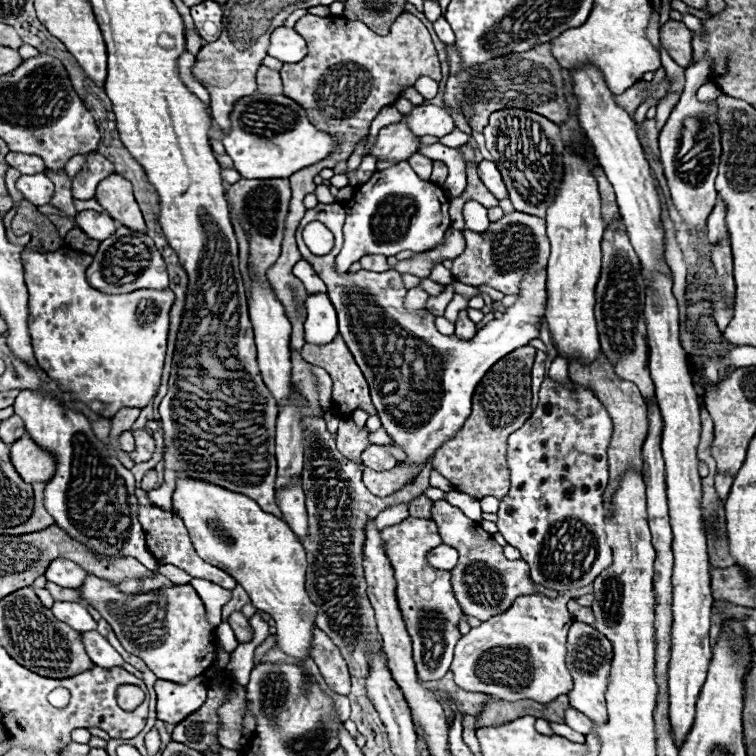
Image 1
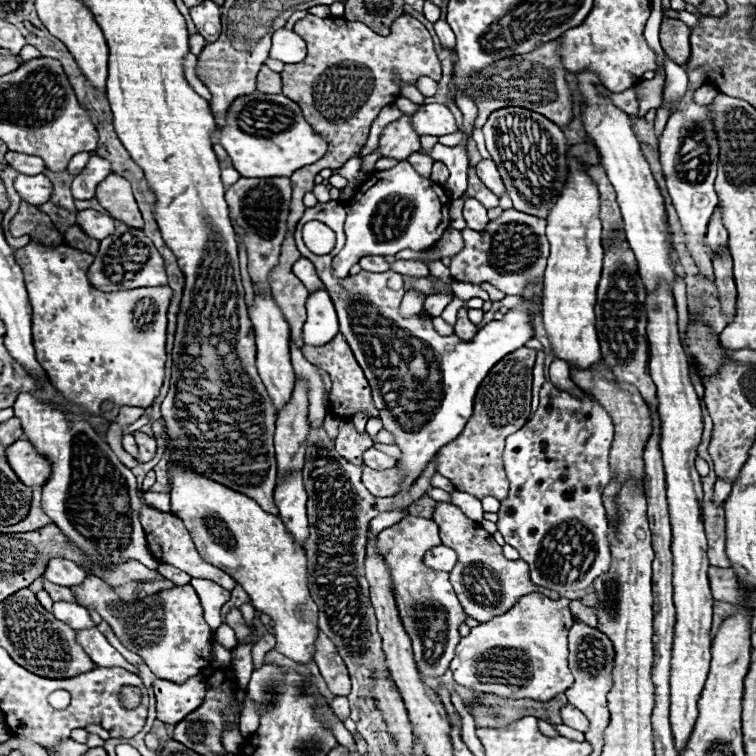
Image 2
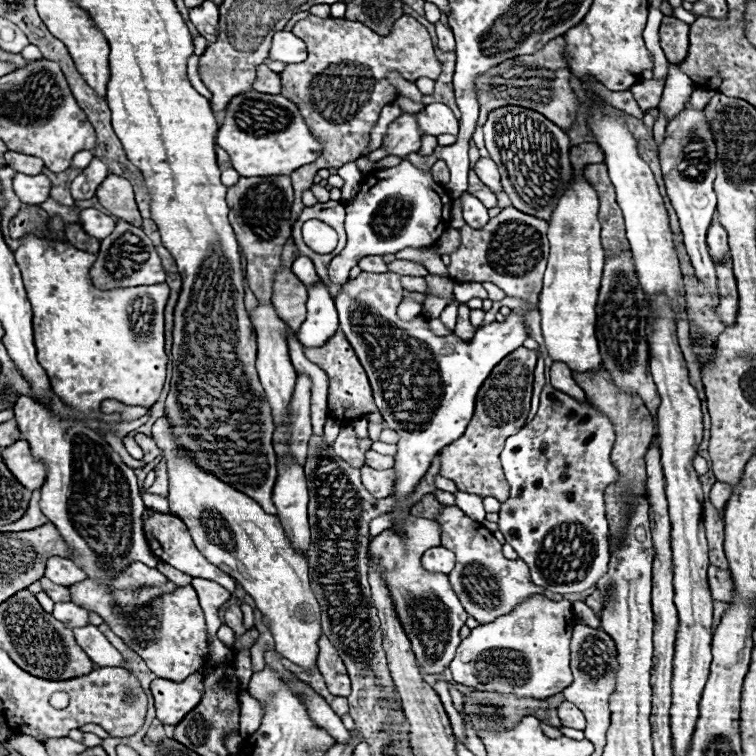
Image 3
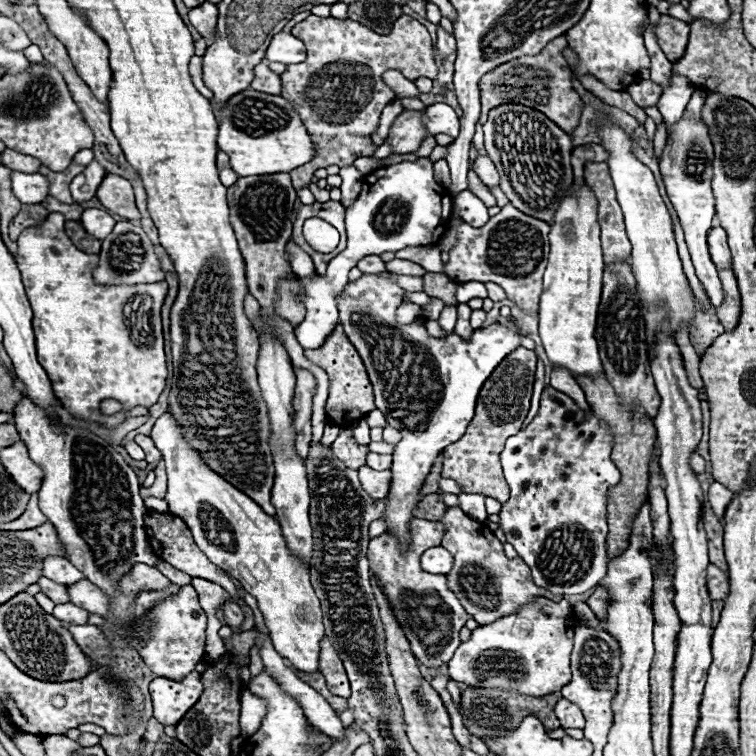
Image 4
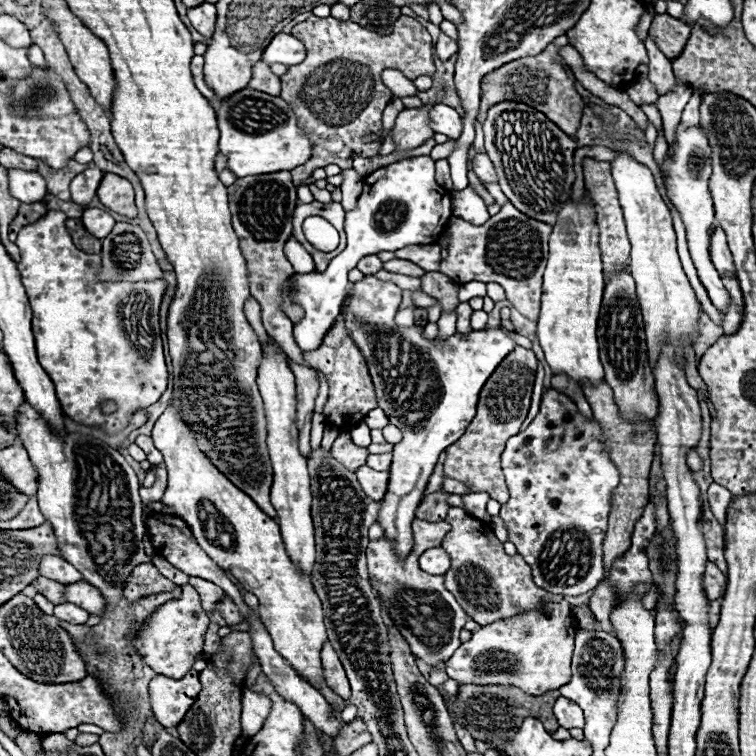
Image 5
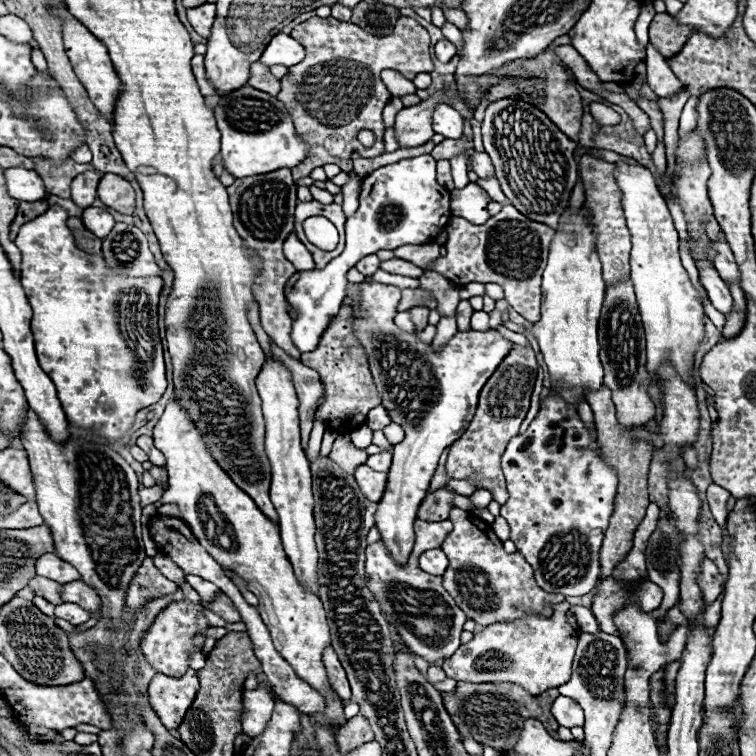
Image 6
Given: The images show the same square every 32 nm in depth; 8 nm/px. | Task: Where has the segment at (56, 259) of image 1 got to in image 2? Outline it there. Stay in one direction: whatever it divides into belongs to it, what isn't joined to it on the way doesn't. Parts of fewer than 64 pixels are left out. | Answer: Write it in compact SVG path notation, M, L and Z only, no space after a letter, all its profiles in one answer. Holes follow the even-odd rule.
M30 240L16 252L16 258L22 266L28 298L32 304L32 336L36 358L46 370L48 380L54 384L58 394L62 394L68 402L82 406L82 410L90 416L100 416L106 422L114 422L118 410L102 412L100 404L104 400L112 400L118 406L152 406L164 382L168 322L166 310L170 304L172 290L168 286L156 286L120 292L100 292L88 282L88 276L84 274L84 266L90 266L94 262L94 256L80 252L68 244L48 248L42 242ZM142 298L150 298L150 310L154 310L154 318L150 318L146 326L138 326L138 318L134 318L134 306L138 306Z

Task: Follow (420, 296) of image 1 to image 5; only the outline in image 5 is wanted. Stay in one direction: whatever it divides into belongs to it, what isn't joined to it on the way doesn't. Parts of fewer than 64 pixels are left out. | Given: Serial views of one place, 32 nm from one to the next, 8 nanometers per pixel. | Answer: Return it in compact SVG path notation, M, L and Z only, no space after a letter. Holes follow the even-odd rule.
M416 306L398 310L398 314L396 314L396 322L398 322L398 326L402 326L402 328L410 328L410 326L414 326L414 314L412 314L414 308L416 308Z

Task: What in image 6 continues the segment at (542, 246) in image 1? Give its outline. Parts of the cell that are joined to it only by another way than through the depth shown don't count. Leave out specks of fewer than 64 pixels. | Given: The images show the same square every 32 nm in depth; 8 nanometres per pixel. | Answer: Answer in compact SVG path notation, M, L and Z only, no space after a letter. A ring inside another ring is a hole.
M504 204L504 208L492 216L486 224L472 224L464 218L450 218L448 226L448 242L446 242L446 256L440 256L432 262L432 272L438 272L442 276L446 276L450 282L456 280L456 284L464 286L470 282L494 282L500 284L504 290L504 298L508 300L508 304L522 314L528 322L538 322L540 318L540 278L546 266L546 258L548 258L548 248L550 242L554 238L554 230L548 226L542 226L540 222L528 220L524 214L520 214L514 206Z

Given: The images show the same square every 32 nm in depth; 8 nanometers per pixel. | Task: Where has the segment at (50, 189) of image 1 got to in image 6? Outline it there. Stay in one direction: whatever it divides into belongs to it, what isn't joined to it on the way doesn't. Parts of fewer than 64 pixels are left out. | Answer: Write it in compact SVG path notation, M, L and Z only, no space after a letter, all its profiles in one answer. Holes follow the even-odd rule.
M22 166L6 168L4 178L6 178L8 194L20 202L36 202L46 196L44 182L34 170L28 170Z

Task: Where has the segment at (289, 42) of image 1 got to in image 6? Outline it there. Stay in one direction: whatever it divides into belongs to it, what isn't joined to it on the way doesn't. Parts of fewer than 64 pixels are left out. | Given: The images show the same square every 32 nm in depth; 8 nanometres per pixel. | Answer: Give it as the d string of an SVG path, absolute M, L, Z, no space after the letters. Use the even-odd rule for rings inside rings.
M280 32L264 48L258 62L268 68L276 66L276 64L288 68L288 66L294 66L296 62L302 62L302 58L304 58L304 48L292 36Z

